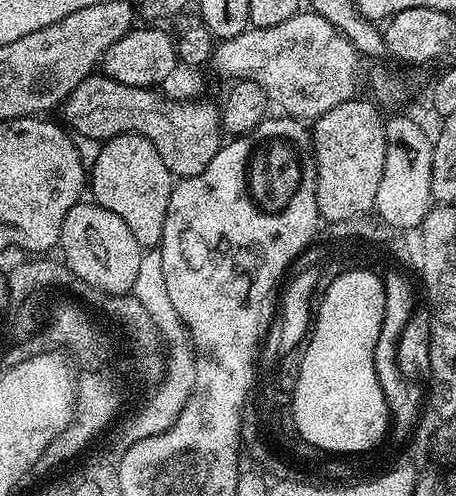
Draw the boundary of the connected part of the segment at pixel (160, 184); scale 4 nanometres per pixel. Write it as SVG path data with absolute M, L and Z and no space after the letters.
M123 133L103 142L100 154L90 165L91 200L121 217L142 247L160 244L173 184L172 173L162 163L158 147L141 133Z

